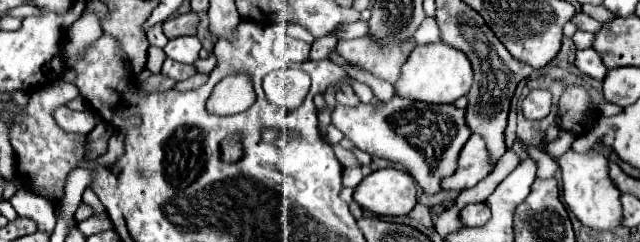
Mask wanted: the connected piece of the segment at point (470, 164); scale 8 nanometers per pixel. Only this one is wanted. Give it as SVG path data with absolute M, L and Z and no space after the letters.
M473 134L457 158L457 170L453 176L443 178L443 188L449 190L465 190L475 186L479 180L483 180L491 172L489 154L485 148L485 142L479 134Z

